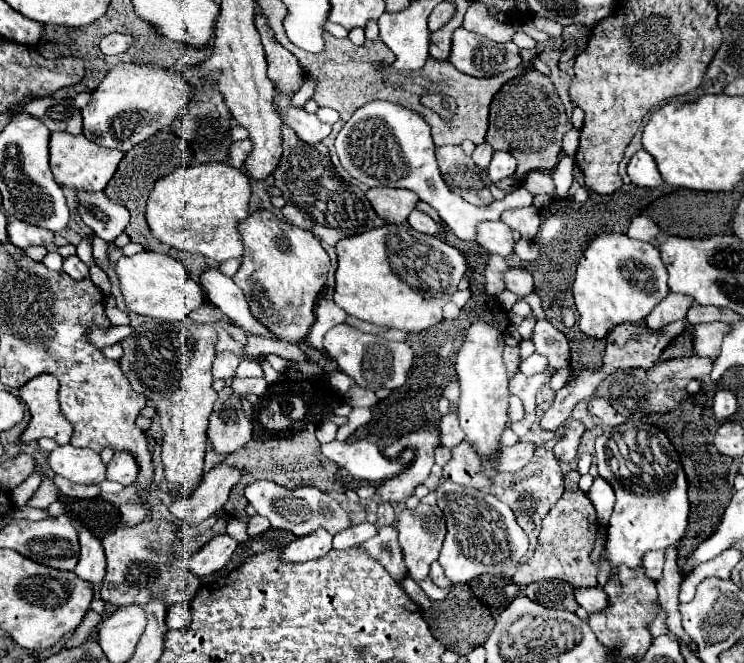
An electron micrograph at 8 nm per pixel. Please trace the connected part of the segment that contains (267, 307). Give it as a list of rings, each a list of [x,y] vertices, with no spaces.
[[[259,210],[259,212],[251,214],[239,226],[239,232],[241,232],[241,238],[243,238],[245,252],[243,252],[241,268],[237,270],[233,280],[243,290],[245,298],[249,302],[251,314],[263,326],[267,326],[267,330],[271,330],[279,340],[291,342],[291,344],[303,342],[311,324],[313,324],[313,320],[315,320],[313,310],[315,310],[315,304],[317,304],[317,296],[327,282],[329,256],[327,256],[325,248],[321,246],[321,242],[311,232],[301,230],[287,220],[279,220],[273,212],[265,212],[265,210]]]

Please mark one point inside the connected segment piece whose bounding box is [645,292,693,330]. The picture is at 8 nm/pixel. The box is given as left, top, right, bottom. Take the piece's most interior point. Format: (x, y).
(674, 307)

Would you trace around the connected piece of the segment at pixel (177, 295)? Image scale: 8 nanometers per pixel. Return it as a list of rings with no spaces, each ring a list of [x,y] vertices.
[[[145,250],[135,256],[123,256],[115,264],[115,272],[119,276],[127,308],[135,314],[143,314],[143,316],[151,316],[167,322],[179,322],[205,302],[203,288],[193,280],[193,276],[179,260],[167,254]]]

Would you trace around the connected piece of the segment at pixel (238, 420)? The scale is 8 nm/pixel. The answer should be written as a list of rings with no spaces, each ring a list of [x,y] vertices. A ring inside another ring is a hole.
[[[237,396],[227,398],[221,410],[209,418],[209,440],[217,454],[233,454],[237,448],[251,440],[251,422],[245,418],[241,400]]]

